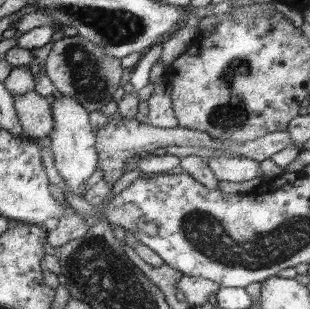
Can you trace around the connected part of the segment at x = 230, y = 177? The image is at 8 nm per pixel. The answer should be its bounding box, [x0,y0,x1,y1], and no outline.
[205,156,262,183]

